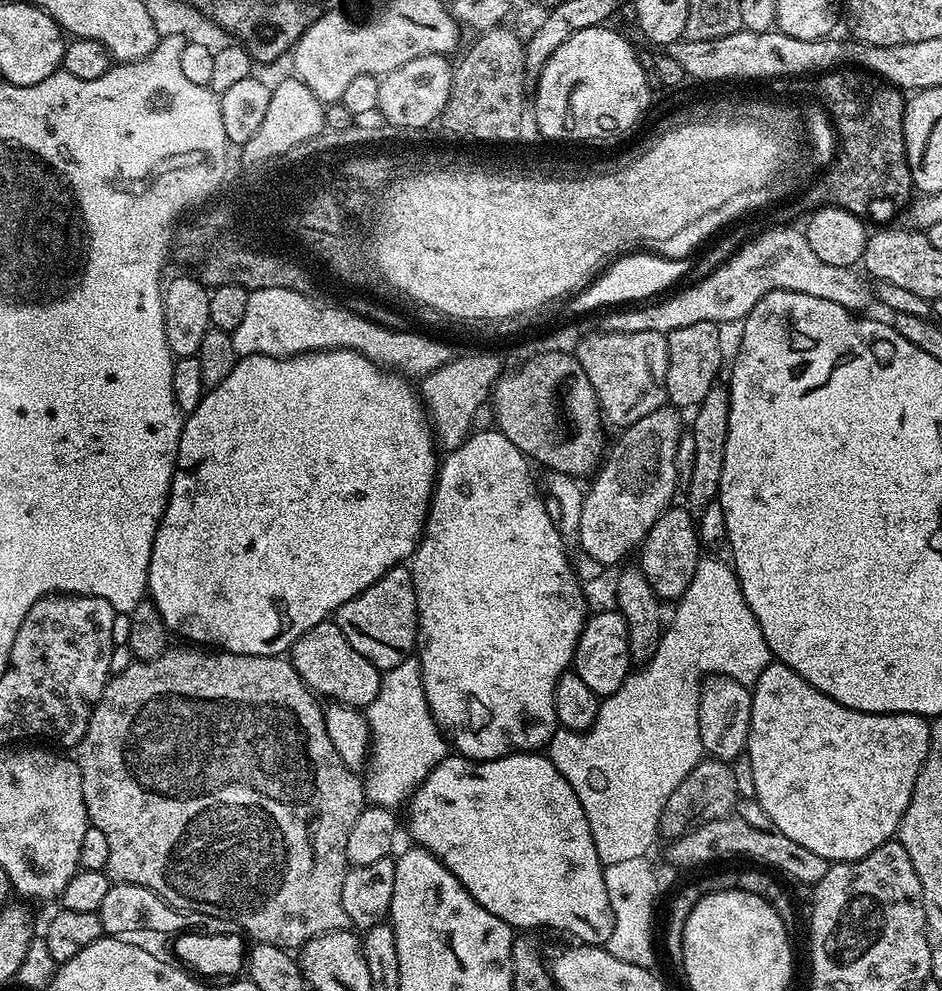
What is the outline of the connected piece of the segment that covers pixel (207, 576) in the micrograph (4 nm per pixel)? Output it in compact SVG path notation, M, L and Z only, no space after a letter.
M329 348L314 352L302 352L299 356L242 356L237 359L234 370L216 388L207 389L198 402L193 412L187 413L184 421L184 429L178 442L178 454L176 455L176 468L172 472L172 485L168 491L168 505L160 519L158 530L154 534L154 546L150 554L150 566L148 567L148 591L152 604L158 610L162 622L168 627L169 633L185 636L185 641L196 646L211 646L213 649L223 649L234 654L250 654L251 656L284 656L291 649L292 643L306 630L318 626L318 622L329 619L350 598L362 594L366 586L378 582L382 574L397 567L401 562L407 561L416 551L417 543L424 531L424 521L428 519L428 505L432 502L432 490L436 486L436 474L438 471L438 444L434 439L432 426L427 411L418 395L417 389L412 388L404 380L403 375L392 370L385 370L369 356L363 356L360 352L354 352L351 348Z

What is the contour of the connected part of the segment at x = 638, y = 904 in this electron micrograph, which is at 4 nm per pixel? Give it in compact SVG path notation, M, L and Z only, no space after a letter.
M648 856L629 858L626 862L614 862L603 869L606 894L614 914L614 934L606 945L610 954L622 962L646 969L653 967L656 948L652 945L652 911L656 908L656 872Z

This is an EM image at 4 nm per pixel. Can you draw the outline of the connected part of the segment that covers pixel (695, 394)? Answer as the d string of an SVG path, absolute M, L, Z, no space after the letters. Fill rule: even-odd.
M693 322L690 326L682 326L682 330L674 330L667 333L668 337L668 365L666 366L666 394L668 395L667 403L677 410L695 409L697 404L710 394L710 390L721 379L720 363L724 360L724 348L720 345L721 325L711 324L710 322Z

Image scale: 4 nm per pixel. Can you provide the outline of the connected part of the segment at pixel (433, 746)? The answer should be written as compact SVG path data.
M409 658L383 673L378 698L370 702L366 715L372 761L368 764L368 776L363 777L364 794L369 805L396 810L400 803L401 807L411 797L417 786L440 765L450 752L449 741L436 725L436 719L432 716L430 706L426 702L419 659Z

